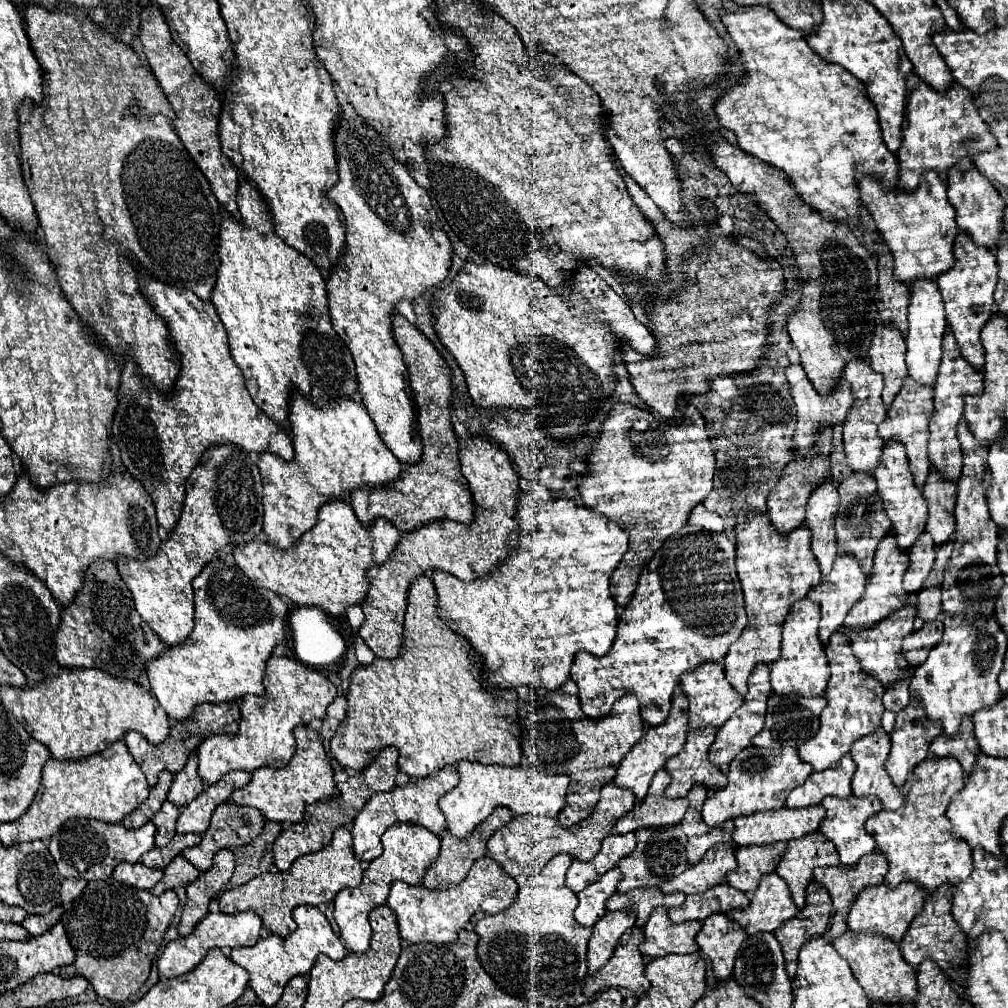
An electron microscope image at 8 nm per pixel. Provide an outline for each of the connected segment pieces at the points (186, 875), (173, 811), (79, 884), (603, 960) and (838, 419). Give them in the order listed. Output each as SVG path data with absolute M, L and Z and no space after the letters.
M176 857L176 859L172 861L172 865L168 865L168 867L164 869L162 881L160 881L150 893L152 893L152 895L162 895L162 893L168 891L168 889L186 887L188 883L196 881L198 875L200 875L200 871L198 871L192 863L188 863L184 857Z
M164 801L160 811L152 817L152 823L156 825L156 847L158 849L166 847L172 841L172 837L176 835L178 815L180 815L180 807Z
M66 879L62 883L62 891L60 891L60 903L66 905L66 903L72 903L80 893L82 889L86 887L86 881L82 879Z
M608 911L592 927L592 937L588 941L588 973L596 973L596 969L608 963L608 957L612 957L616 949L616 941L634 925L634 921L634 911Z
M788 365L786 369L786 379L790 383L790 389L792 389L792 399L796 403L796 409L798 409L798 427L796 427L796 433L794 433L794 441L796 441L796 451L800 455L806 455L816 437L820 435L820 431L824 427L834 427L838 423L844 423L850 409L852 409L852 393L850 393L850 385L846 381L840 381L836 387L834 387L834 393L830 397L820 397L816 393L816 389L812 387L812 383L808 381L804 369L800 365Z

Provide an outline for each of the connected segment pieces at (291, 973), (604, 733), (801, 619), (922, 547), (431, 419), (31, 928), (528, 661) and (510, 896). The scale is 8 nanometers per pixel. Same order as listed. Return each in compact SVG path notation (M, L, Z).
M308 905L296 907L294 921L298 927L286 939L268 935L268 937L260 939L258 945L254 945L254 947L240 947L240 949L232 949L232 953L230 953L230 959L250 973L250 987L258 995L260 1003L266 1007L276 1005L286 983L292 977L310 973L318 955L328 955L334 961L342 961L346 955L346 949L344 949L340 937L332 931L330 923L326 921L324 913L318 907L308 907Z
M622 697L614 705L612 713L604 719L560 719L558 711L554 711L552 715L546 709L540 709L538 703L526 703L518 711L518 723L522 729L524 765L570 777L566 795L568 807L564 807L556 817L562 827L578 825L592 815L598 803L600 789L612 783L620 761L644 735L644 721L634 697Z
M802 599L790 607L782 629L782 653L778 661L774 661L770 667L770 681L774 693L800 697L824 695L826 683L830 679L830 665L824 653L824 645L818 641L818 621L820 621L818 603Z
M922 533L918 537L918 541L910 547L910 553L908 553L910 567L904 575L904 589L908 593L912 591L910 593L912 599L916 597L916 593L922 587L922 583L926 581L926 577L930 575L932 565L934 565L934 555L936 555L936 551L934 551L932 539L928 537L928 533Z
M402 315L392 319L392 329L398 347L404 353L404 361L410 371L410 387L414 393L416 409L418 409L418 429L424 443L424 455L418 465L402 465L402 475L398 481L384 485L380 489L358 489L352 491L352 509L358 521L366 527L372 525L378 517L390 521L398 531L408 533L422 525L450 519L456 523L470 525L474 521L474 499L470 487L460 471L460 455L458 455L458 439L452 425L452 369L444 361L444 357L436 351L436 347L420 333L414 325L410 325Z
M54 911L48 915L30 915L22 921L22 927L28 931L30 937L38 937L38 935L46 933L52 927L52 923L56 923L56 917L60 917L60 915L56 915Z
M530 491L518 497L520 545L512 557L490 577L460 581L458 577L434 571L434 587L440 599L440 617L456 633L462 633L484 661L484 687L514 689L518 685L540 685L546 691L560 689L570 679L570 667L578 651L602 657L616 637L616 603L608 591L610 577L628 551L628 535L604 515L588 511L584 505L556 495L550 503L534 499Z
M482 857L472 865L468 877L452 889L428 891L422 885L412 887L402 881L394 881L390 887L386 905L398 917L398 929L404 941L408 941L410 945L416 945L416 943L446 945L458 939L458 931L466 927L466 923L474 913L480 911L486 915L496 915L508 909L508 905L512 905L516 895L518 895L516 881L510 875L506 875L494 859Z

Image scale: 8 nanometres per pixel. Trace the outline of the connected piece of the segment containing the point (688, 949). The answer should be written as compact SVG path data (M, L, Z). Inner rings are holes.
M656 909L648 925L644 927L646 941L640 945L644 957L664 957L664 955L692 955L698 953L698 943L694 941L696 933L700 931L700 921L686 921L686 923L670 923L666 909Z

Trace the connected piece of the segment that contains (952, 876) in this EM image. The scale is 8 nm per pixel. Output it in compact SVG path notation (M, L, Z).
M928 757L916 765L916 769L908 777L906 785L910 785L910 789L908 789L908 795L906 795L902 809L880 811L866 821L866 831L874 837L878 851L884 853L888 867L890 867L886 873L888 887L898 887L902 883L902 879L914 881L926 893L934 893L940 885L952 885L952 887L960 885L960 881L968 879L972 873L972 851L964 841L954 839L958 835L954 833L952 823L946 817L946 809L948 809L950 801L964 787L964 771L962 771L960 763L956 763L954 757Z

